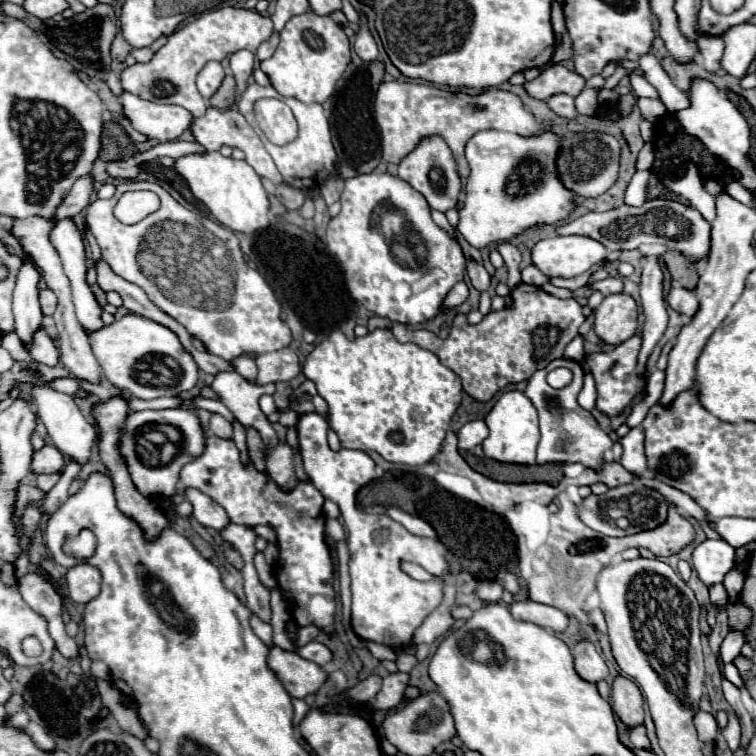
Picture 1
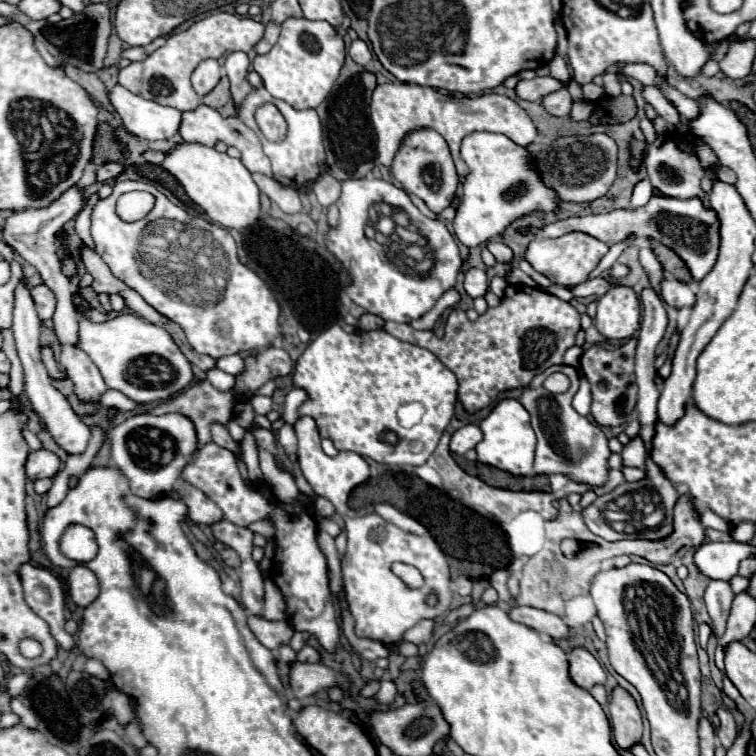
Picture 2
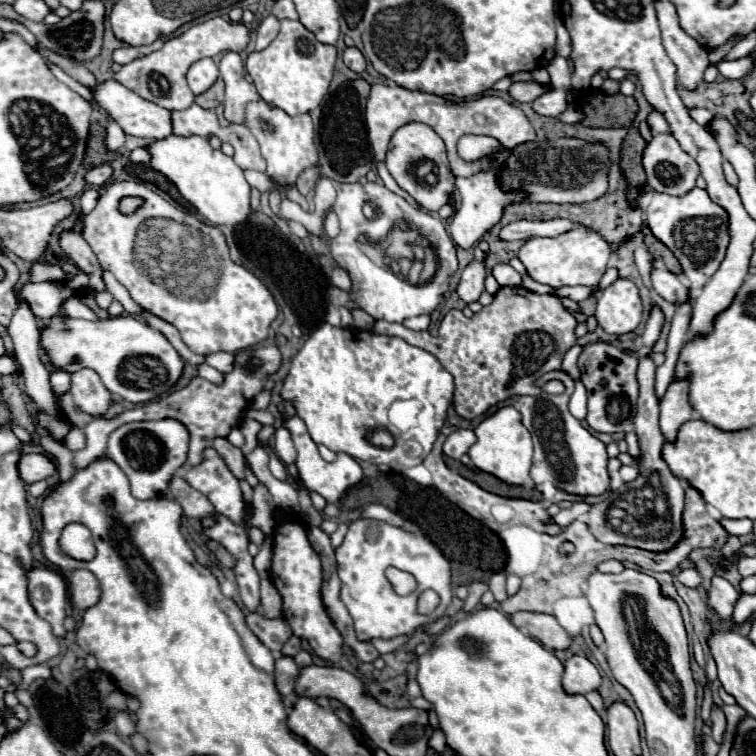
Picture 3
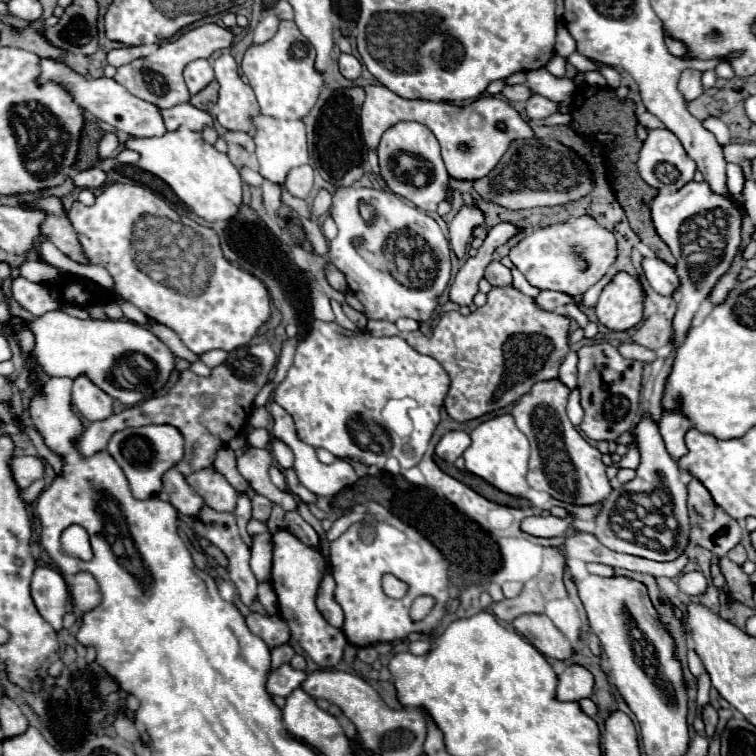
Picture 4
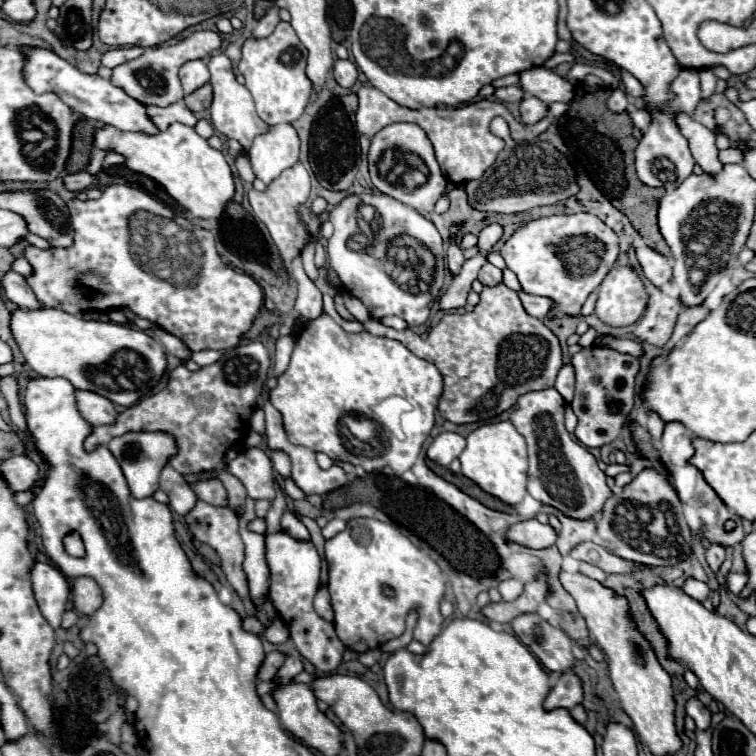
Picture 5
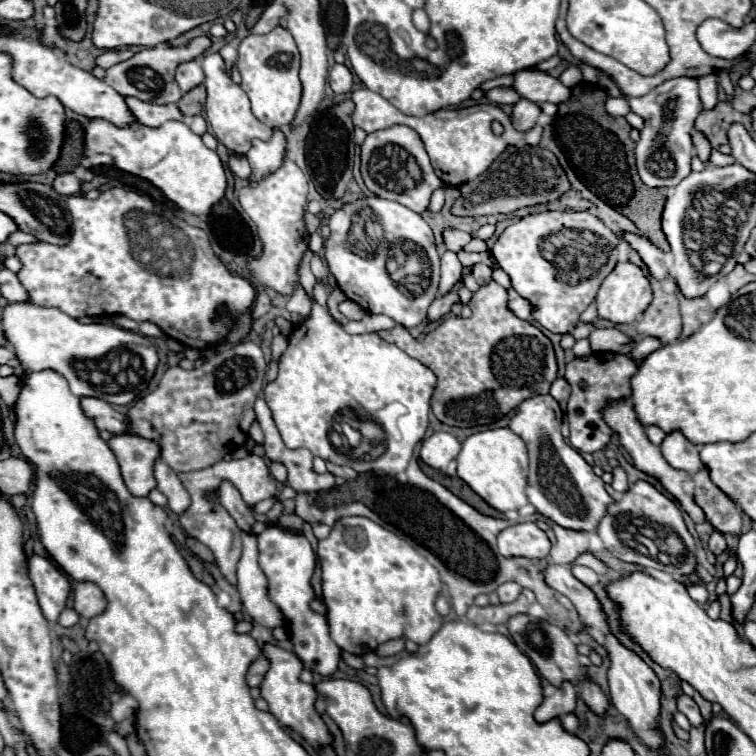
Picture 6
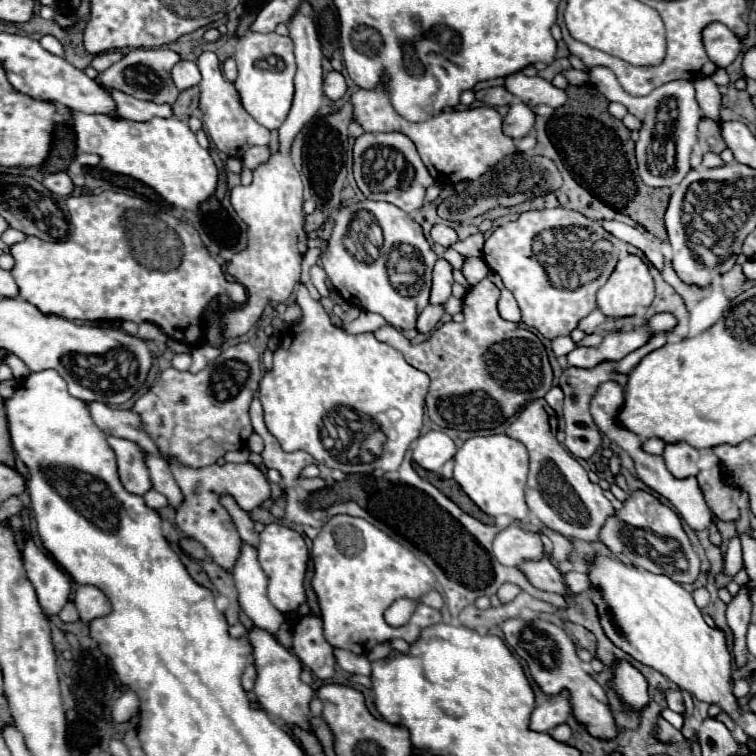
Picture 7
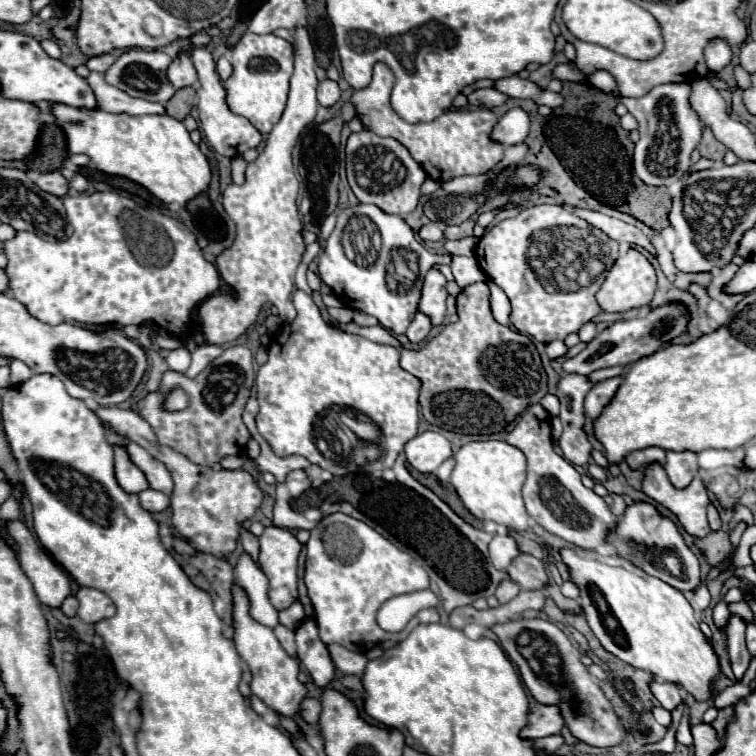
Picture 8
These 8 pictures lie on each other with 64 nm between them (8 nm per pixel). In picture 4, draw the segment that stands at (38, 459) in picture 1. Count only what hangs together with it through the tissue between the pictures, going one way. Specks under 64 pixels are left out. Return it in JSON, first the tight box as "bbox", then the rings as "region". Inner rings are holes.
{"bbox":[10,456,44,490],"region":[[[18,456],[10,460],[10,472],[20,490],[28,488],[34,480],[44,476],[44,464],[42,460],[34,456]]]}

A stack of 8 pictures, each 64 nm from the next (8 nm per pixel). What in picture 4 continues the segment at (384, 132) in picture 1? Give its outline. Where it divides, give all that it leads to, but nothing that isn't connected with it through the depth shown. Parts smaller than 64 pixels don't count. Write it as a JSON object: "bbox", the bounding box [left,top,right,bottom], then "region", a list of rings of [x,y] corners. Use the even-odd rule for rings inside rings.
{"bbox":[360,84,534,180],"region":[[[380,84],[364,86],[364,92],[366,92],[366,98],[360,112],[360,132],[370,148],[376,148],[380,136],[396,122],[402,122],[402,120],[420,122],[428,130],[432,130],[432,134],[440,142],[444,166],[448,174],[456,180],[478,180],[486,176],[500,162],[502,154],[506,152],[512,140],[534,136],[532,128],[522,120],[522,116],[506,100],[500,100],[494,96],[484,96],[472,104],[467,104],[467,107],[460,107],[448,102],[404,100]],[[496,122],[504,122],[506,130],[504,132],[496,130]],[[460,144],[466,144],[466,150],[462,150]]]}

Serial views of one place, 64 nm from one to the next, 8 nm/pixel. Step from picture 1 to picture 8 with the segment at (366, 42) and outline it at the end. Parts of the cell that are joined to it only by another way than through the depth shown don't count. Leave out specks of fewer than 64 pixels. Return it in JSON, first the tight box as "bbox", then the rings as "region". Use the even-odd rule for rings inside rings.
{"bbox":[316,80,340,108],"region":[[[322,80],[322,82],[318,84],[318,88],[316,88],[316,98],[318,98],[318,104],[320,104],[320,106],[324,106],[324,108],[332,106],[332,104],[340,98],[340,88],[338,88],[338,84],[332,82],[332,80]]]}

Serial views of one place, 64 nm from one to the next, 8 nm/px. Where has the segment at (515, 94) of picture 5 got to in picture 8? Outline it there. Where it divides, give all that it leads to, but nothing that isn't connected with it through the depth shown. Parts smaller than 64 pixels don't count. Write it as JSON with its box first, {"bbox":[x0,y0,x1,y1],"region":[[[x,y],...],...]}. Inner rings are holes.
{"bbox":[468,88,508,108],"region":[[[482,88],[482,90],[474,90],[470,96],[468,96],[468,104],[470,106],[484,106],[484,108],[494,108],[494,106],[500,106],[508,100],[506,94],[498,92],[496,88]]]}

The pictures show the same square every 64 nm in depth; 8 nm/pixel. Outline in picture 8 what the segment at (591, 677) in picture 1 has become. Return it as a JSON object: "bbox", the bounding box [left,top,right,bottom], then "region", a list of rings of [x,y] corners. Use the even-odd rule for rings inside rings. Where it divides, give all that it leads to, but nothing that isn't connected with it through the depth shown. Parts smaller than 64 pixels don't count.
{"bbox":[520,706,564,740],"region":[[[534,706],[534,710],[528,714],[528,724],[520,730],[520,738],[524,740],[538,740],[552,734],[558,734],[562,730],[564,722],[556,706]]]}

